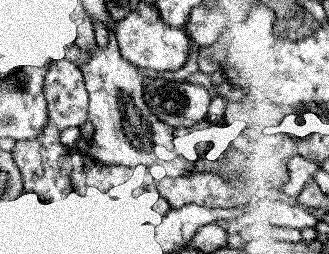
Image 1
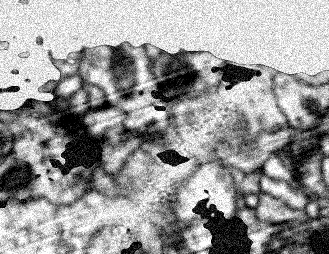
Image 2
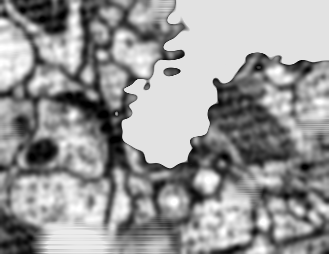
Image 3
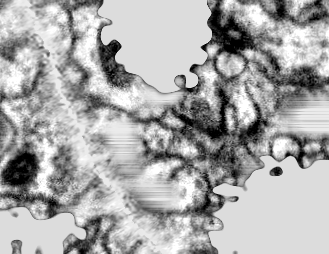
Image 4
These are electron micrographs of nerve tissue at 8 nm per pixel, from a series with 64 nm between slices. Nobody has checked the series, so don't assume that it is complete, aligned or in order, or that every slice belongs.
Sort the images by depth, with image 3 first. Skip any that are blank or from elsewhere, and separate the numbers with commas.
3, 2, 4, 1

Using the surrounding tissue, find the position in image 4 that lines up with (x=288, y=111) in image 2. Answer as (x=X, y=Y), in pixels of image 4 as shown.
(x=265, y=111)

